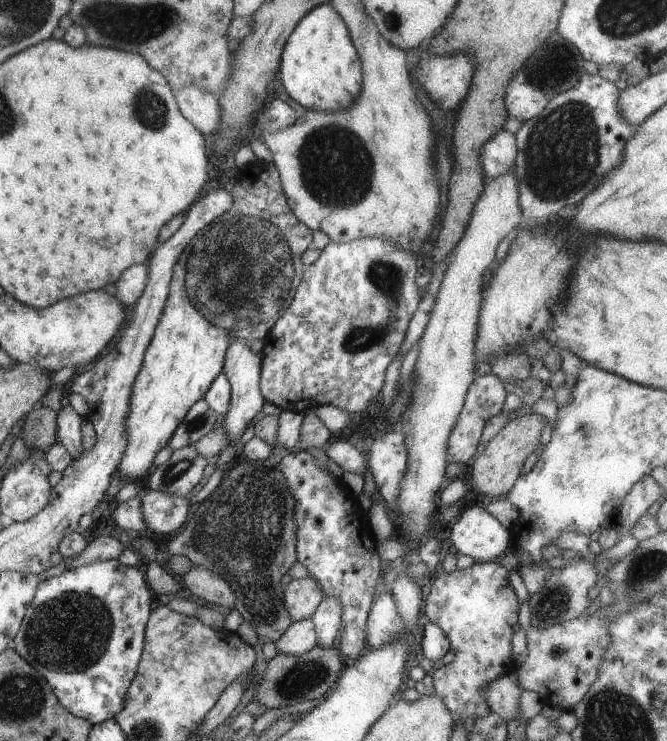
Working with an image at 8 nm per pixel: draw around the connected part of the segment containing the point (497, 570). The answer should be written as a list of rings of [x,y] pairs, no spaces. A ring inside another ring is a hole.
[[[494,560],[473,561],[464,569],[434,576],[422,610],[428,622],[443,630],[455,654],[452,661],[430,673],[434,695],[443,702],[454,721],[471,717],[477,720],[491,713],[483,698],[485,686],[516,667],[511,658],[511,636],[519,628],[519,602],[507,579],[508,572]]]

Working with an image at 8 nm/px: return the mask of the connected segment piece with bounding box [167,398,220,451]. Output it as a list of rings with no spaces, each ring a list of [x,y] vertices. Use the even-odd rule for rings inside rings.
[[[199,398],[187,410],[183,420],[173,431],[173,436],[167,441],[167,446],[174,451],[192,445],[213,429],[219,421],[218,415],[207,406],[205,400]]]

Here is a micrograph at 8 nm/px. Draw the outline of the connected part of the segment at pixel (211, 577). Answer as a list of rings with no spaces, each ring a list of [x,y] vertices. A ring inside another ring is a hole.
[[[201,565],[191,566],[185,574],[176,577],[177,585],[187,588],[193,596],[223,606],[227,610],[233,609],[235,594],[231,586],[221,576]]]

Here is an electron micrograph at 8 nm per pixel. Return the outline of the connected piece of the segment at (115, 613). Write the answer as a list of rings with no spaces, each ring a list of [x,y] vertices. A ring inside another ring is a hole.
[[[109,559],[83,564],[83,566],[77,566],[77,568],[73,568],[73,570],[71,570],[71,568],[65,568],[61,571],[61,574],[39,582],[37,588],[35,588],[35,596],[33,596],[31,602],[27,604],[25,614],[23,614],[23,618],[21,618],[19,628],[17,628],[17,632],[10,645],[11,648],[17,652],[17,655],[21,656],[21,659],[25,660],[29,666],[32,666],[45,680],[53,694],[55,694],[57,702],[59,702],[67,712],[70,712],[74,717],[88,720],[91,725],[103,722],[115,716],[115,714],[121,710],[125,693],[127,692],[127,688],[129,688],[131,680],[133,680],[137,664],[139,664],[138,660],[140,659],[145,642],[144,630],[149,618],[149,602],[151,600],[149,588],[143,581],[145,576],[141,573],[142,572],[139,571],[138,568],[135,568],[135,566],[125,566],[117,559]]]

